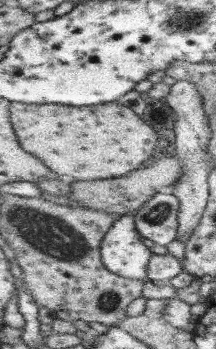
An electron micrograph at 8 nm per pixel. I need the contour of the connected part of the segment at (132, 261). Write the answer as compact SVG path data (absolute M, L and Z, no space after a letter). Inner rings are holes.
M134 214L118 218L101 245L105 266L125 278L149 281L148 269L153 258L153 251L145 245L141 236L140 231L137 230Z

